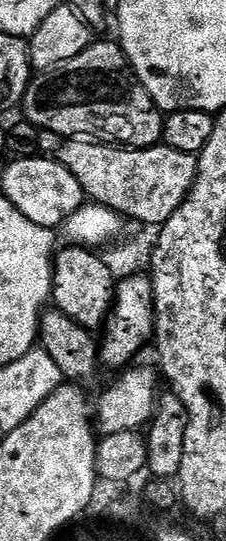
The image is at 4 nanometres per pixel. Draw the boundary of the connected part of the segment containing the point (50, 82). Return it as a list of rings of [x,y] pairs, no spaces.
[[[93,41],[87,46],[85,53],[77,53],[77,57],[65,61],[65,65],[57,65],[52,71],[38,72],[27,86],[21,104],[22,111],[35,129],[52,131],[62,135],[64,140],[90,137],[95,141],[106,141],[128,149],[158,147],[163,143],[164,112],[159,110],[151,94],[139,83],[127,61],[127,54],[118,42]]]

